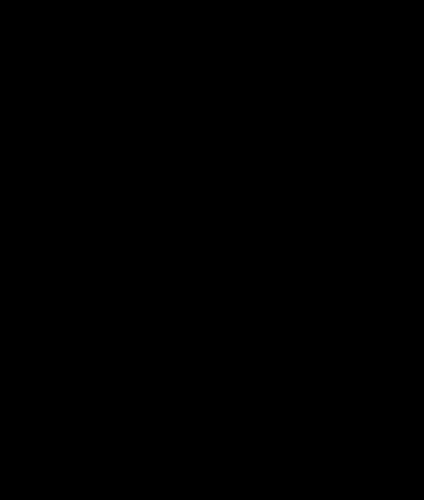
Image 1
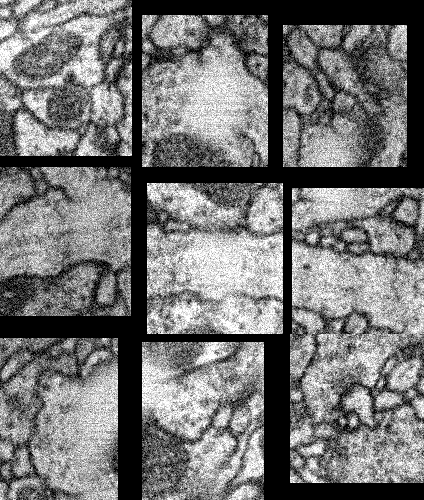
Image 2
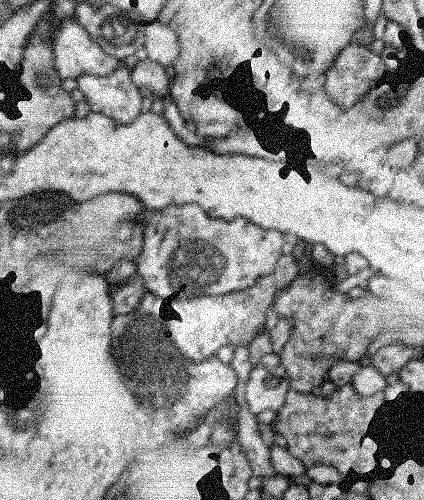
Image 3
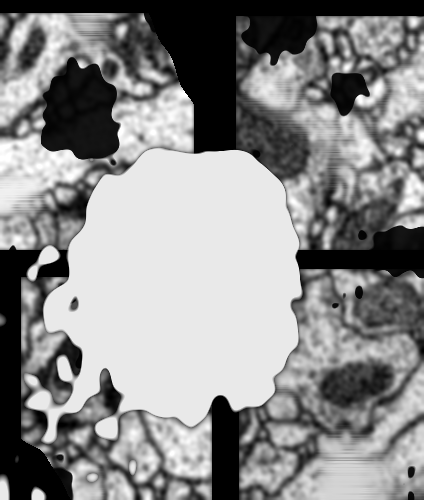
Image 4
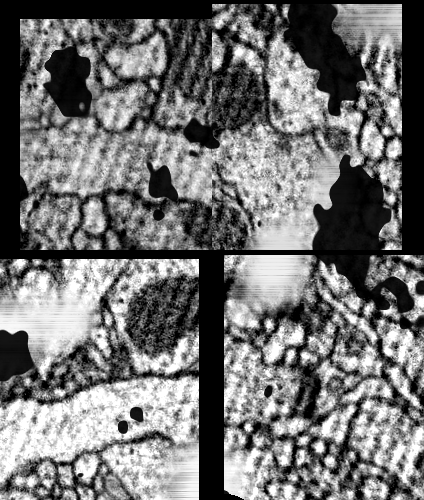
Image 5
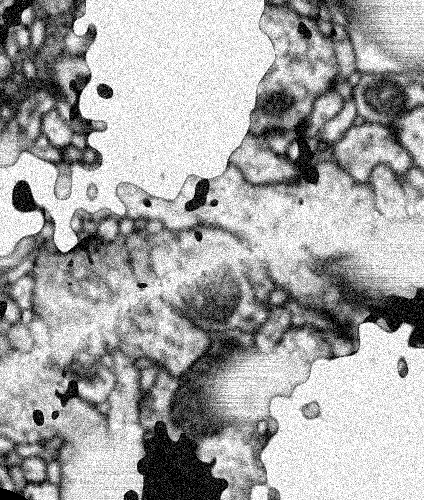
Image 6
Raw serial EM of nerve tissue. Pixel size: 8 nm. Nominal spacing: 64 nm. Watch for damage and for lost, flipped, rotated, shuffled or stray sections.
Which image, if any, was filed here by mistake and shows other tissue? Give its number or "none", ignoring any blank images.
none

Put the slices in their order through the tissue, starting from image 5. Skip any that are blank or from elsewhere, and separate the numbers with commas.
5, 2, 3, 4, 6

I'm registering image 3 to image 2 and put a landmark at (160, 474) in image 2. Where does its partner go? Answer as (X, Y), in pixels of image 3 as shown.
(156, 392)

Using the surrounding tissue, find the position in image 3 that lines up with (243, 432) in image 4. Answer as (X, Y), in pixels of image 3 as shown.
(117, 47)

